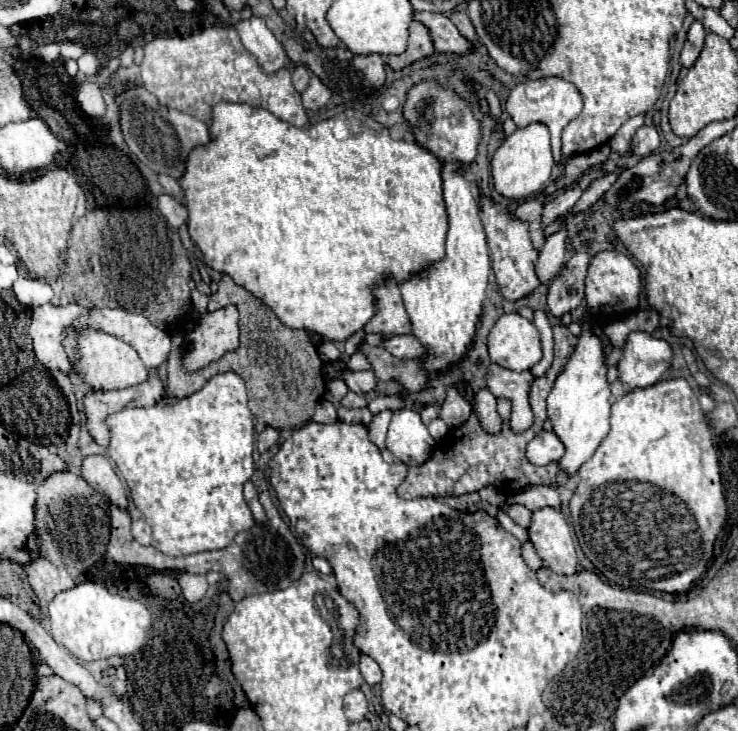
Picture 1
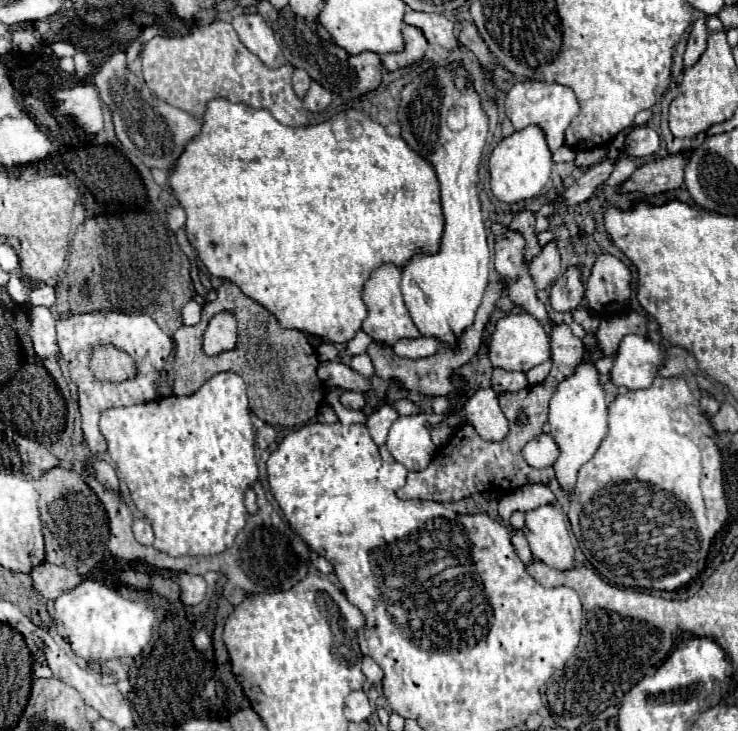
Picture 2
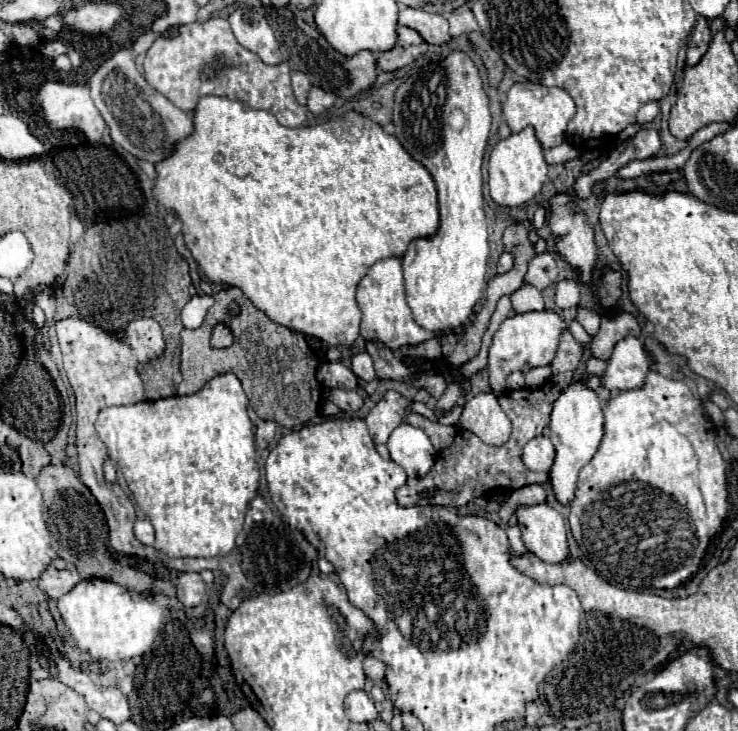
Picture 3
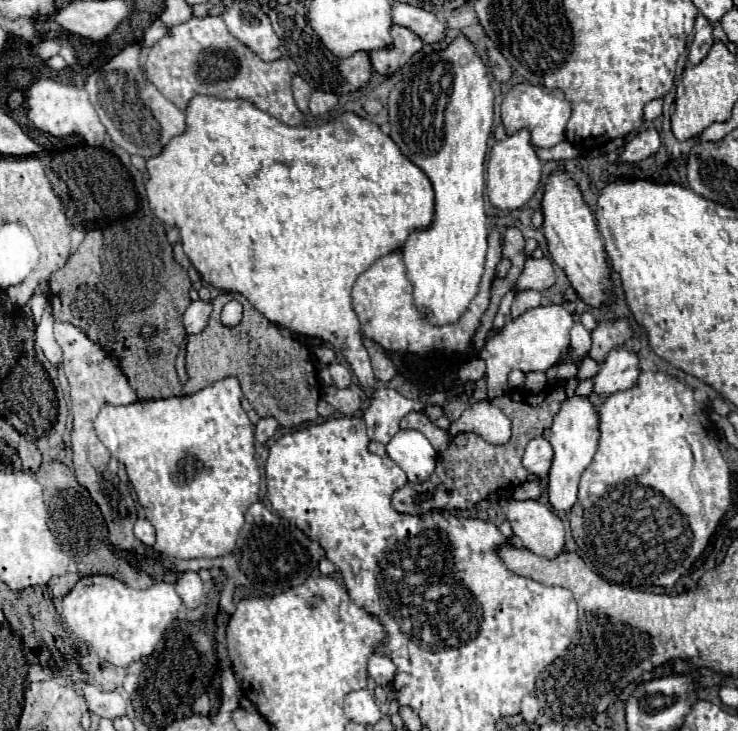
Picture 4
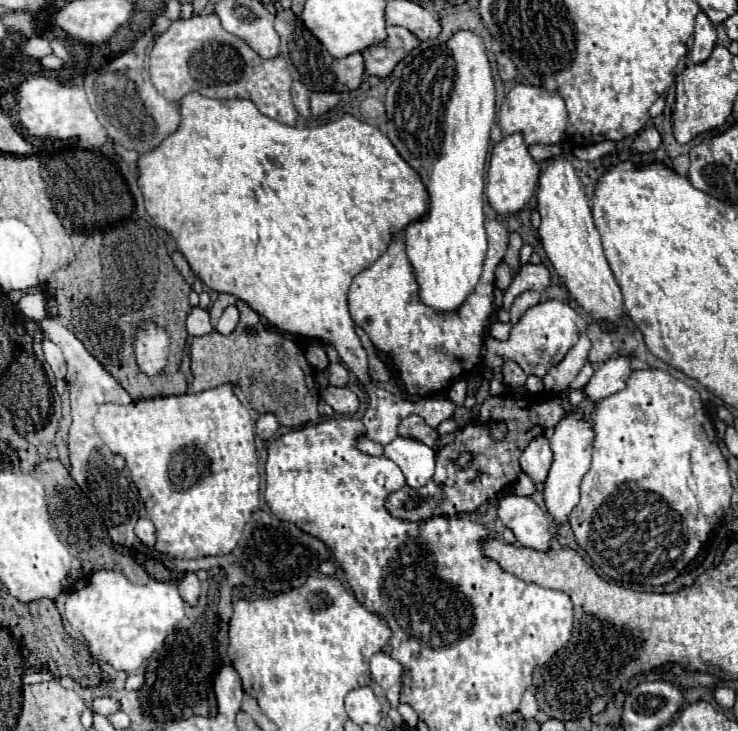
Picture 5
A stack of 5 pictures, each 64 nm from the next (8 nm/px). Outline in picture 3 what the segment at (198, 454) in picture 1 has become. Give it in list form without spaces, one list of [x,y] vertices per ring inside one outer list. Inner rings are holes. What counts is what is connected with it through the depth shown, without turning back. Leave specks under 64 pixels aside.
[[[226,372],[212,378],[202,390],[190,396],[138,402],[132,406],[104,408],[96,420],[96,430],[108,448],[108,456],[118,462],[128,488],[156,530],[154,548],[170,558],[184,556],[224,556],[234,548],[234,540],[244,526],[250,500],[258,490],[258,464],[254,460],[254,432],[248,418],[248,398],[236,374]]]

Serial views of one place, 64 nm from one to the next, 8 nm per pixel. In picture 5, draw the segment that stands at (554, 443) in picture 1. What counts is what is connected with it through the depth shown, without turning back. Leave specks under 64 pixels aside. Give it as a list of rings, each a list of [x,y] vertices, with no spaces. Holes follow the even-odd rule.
[[[538,436],[528,444],[524,454],[520,456],[522,470],[536,482],[544,482],[548,476],[548,468],[552,464],[552,450],[546,436]]]

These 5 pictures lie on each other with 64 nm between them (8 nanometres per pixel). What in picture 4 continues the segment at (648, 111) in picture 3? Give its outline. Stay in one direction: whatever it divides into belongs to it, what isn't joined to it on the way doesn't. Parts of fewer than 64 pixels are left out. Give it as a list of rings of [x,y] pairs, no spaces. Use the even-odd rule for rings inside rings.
[[[652,100],[644,106],[644,120],[652,122],[654,118],[658,118],[662,114],[662,100]]]

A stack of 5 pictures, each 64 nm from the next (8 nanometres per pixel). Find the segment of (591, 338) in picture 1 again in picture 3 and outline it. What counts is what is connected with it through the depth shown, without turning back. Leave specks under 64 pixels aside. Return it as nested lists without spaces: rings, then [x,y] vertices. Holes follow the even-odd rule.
[[[586,380],[570,382],[562,394],[554,400],[554,408],[550,414],[550,440],[556,448],[556,460],[550,468],[550,480],[560,504],[570,504],[574,500],[578,472],[584,464],[592,460],[596,454],[600,440],[604,436],[604,414],[602,402],[594,390],[586,386]]]

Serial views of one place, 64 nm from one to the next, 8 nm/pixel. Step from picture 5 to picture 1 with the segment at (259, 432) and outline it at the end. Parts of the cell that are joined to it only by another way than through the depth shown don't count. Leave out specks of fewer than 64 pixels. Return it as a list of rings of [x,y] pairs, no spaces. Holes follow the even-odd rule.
[[[266,428],[264,432],[258,434],[258,452],[266,452],[268,448],[272,448],[278,440],[278,430],[274,428]]]

